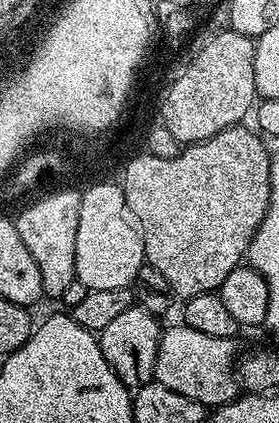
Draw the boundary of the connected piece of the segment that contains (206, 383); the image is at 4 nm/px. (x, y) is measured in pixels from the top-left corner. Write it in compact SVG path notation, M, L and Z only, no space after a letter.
M177 322L164 329L159 338L155 354L156 383L183 394L183 398L195 398L195 402L206 406L226 404L237 399L239 381L235 365L239 359L239 347L236 339L211 338L211 334L202 334L200 330L191 330L183 322Z

